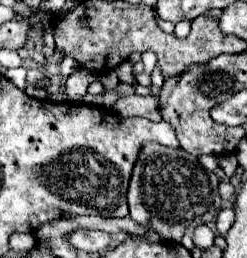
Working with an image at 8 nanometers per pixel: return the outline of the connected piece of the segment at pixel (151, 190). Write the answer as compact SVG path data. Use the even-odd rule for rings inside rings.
M145 142L127 190L129 216L139 224L151 224L151 230L161 234L167 242L181 242L187 228L209 224L221 210L221 198L217 190L217 176L205 170L195 156L181 148L161 146L157 142Z

